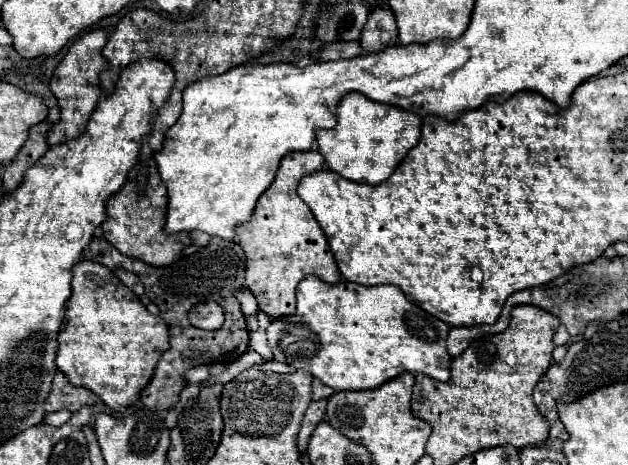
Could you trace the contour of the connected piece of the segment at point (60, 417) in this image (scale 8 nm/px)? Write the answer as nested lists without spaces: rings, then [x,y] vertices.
[[[60,410],[60,412],[52,412],[52,414],[46,414],[44,422],[50,424],[50,426],[62,426],[72,414],[68,410]]]

